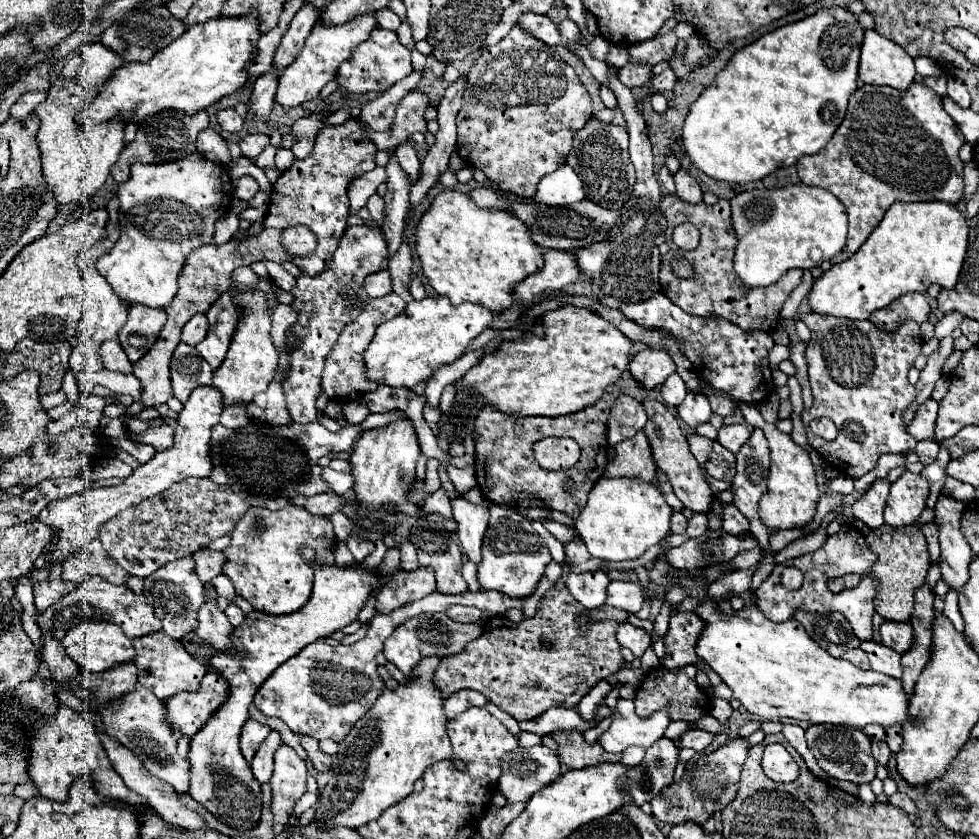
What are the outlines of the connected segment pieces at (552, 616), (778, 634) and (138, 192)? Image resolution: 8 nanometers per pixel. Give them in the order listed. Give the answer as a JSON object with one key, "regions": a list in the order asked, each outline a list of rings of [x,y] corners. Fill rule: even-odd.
{"regions":[[[[551,588],[541,596],[537,614],[533,618],[525,618],[519,624],[511,622],[507,616],[489,618],[483,626],[483,634],[475,642],[469,642],[463,652],[439,662],[433,684],[437,686],[437,690],[441,692],[443,698],[449,698],[451,694],[455,694],[459,690],[475,690],[475,692],[483,694],[489,702],[493,702],[497,708],[501,708],[503,712],[513,716],[517,722],[533,720],[553,706],[573,708],[597,682],[615,674],[623,664],[621,646],[615,640],[615,632],[617,632],[619,624],[613,620],[599,622],[599,620],[591,620],[589,617],[587,626],[581,630],[578,621],[587,612],[588,610],[565,588],[563,590]],[[541,638],[547,638],[553,646],[545,648],[541,644]]],[[[705,600],[705,602],[699,602],[699,606],[695,608],[695,614],[701,616],[701,620],[705,622],[699,638],[697,638],[697,646],[695,646],[695,652],[697,656],[709,664],[709,668],[719,674],[719,678],[731,688],[733,692],[733,698],[741,700],[741,704],[745,706],[747,712],[759,716],[761,720],[781,720],[781,718],[793,718],[793,720],[799,720],[799,722],[807,722],[807,724],[835,724],[835,726],[855,726],[855,728],[863,728],[867,724],[881,724],[881,726],[893,726],[893,724],[903,724],[909,716],[909,700],[905,698],[905,692],[901,688],[901,682],[895,680],[895,678],[889,678],[885,674],[877,674],[873,670],[867,670],[863,672],[861,668],[857,670],[857,666],[853,666],[851,662],[847,660],[841,660],[841,658],[833,658],[829,652],[821,650],[821,646],[817,646],[813,640],[809,640],[809,634],[799,626],[799,622],[795,618],[787,620],[787,622],[779,622],[775,624],[773,620],[769,620],[757,606],[745,606],[733,614],[725,614],[721,608],[719,608],[719,602],[717,600]]],[[[193,152],[187,158],[181,158],[181,162],[133,164],[131,178],[119,186],[117,196],[121,198],[121,238],[105,256],[97,260],[97,270],[111,284],[111,288],[121,300],[145,304],[149,308],[165,308],[177,294],[177,276],[183,272],[187,256],[195,248],[213,242],[213,226],[221,212],[225,214],[231,206],[231,178],[225,174],[223,166],[205,160],[199,152]]]]}

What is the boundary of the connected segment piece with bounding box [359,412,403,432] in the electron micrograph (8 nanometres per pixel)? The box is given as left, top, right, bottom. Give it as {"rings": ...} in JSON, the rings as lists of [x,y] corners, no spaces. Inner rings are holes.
{"rings":[[[385,412],[385,414],[369,414],[369,416],[365,418],[365,422],[359,424],[359,428],[361,428],[361,432],[365,432],[365,430],[369,430],[369,428],[385,426],[387,422],[395,422],[395,420],[401,420],[401,418],[403,418],[401,412],[397,412],[397,414],[391,414],[391,412]]]}

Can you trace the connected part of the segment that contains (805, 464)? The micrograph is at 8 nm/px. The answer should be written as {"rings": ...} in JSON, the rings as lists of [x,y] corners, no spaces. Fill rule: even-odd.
{"rings":[[[741,403],[741,412],[745,421],[765,432],[769,450],[771,450],[771,468],[769,468],[769,490],[759,500],[759,518],[767,526],[767,530],[789,530],[803,528],[815,516],[819,502],[819,488],[815,480],[815,468],[811,464],[809,454],[797,446],[789,434],[783,434],[773,424],[765,422],[759,405]]]}

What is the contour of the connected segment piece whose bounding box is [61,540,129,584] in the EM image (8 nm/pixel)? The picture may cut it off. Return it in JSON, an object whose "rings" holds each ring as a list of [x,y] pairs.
{"rings":[[[99,540],[89,542],[89,546],[83,546],[83,550],[77,550],[69,558],[63,560],[63,574],[61,578],[65,582],[81,584],[87,576],[101,576],[111,584],[125,584],[127,576],[113,558],[109,558],[101,546]]]}

